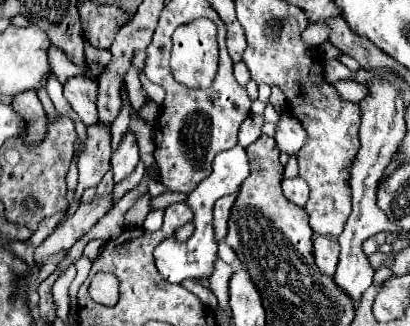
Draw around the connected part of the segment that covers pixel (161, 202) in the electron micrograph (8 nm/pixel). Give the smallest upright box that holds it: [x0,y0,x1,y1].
[151,192,187,210]

